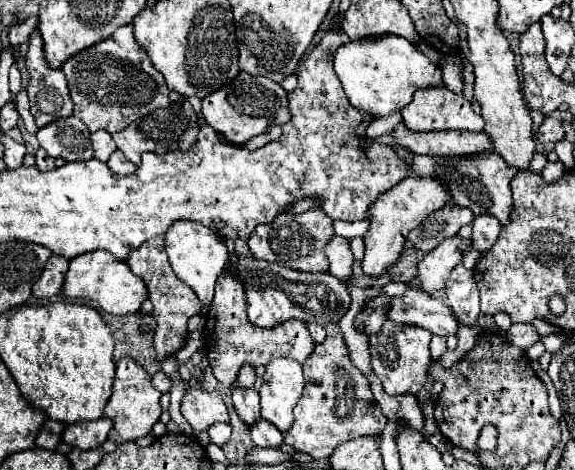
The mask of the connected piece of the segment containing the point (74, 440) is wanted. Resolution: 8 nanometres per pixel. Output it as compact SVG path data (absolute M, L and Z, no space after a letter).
M96 419L96 421L84 421L84 423L74 423L68 425L66 431L62 433L62 441L80 447L80 449L92 449L94 439L98 445L102 445L108 439L108 433L112 429L110 419Z

